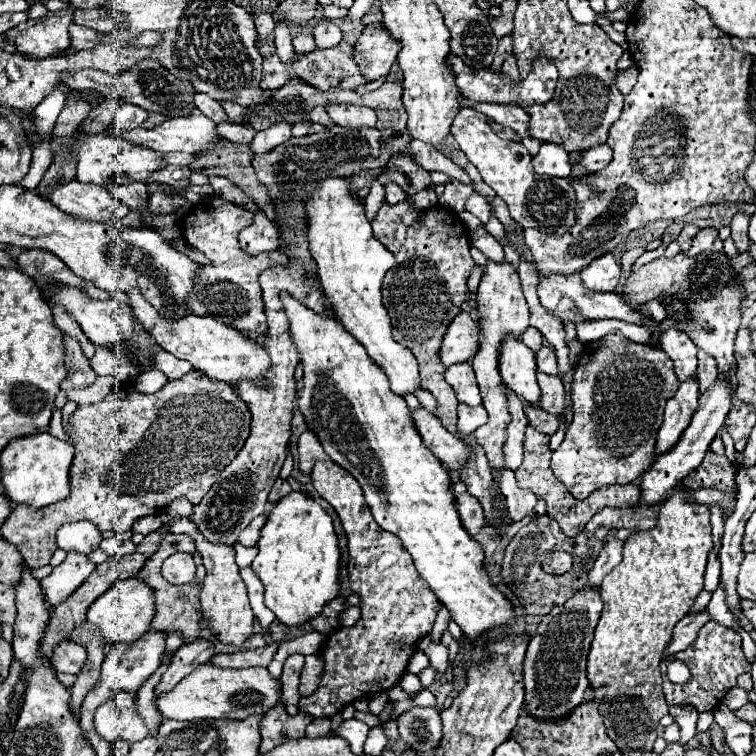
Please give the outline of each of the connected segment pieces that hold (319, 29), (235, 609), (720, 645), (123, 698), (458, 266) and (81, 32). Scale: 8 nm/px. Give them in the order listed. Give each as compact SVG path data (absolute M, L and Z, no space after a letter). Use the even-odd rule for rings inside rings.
M331 22L317 24L313 30L313 36L315 36L317 48L333 48L341 42L341 30L337 24L331 24Z
M179 518L171 526L171 532L183 532L189 534L195 540L195 550L203 558L203 566L207 568L207 576L203 580L203 590L201 590L201 608L203 616L213 628L215 636L233 646L241 646L247 636L253 634L253 622L255 616L251 612L249 600L247 600L247 586L239 574L239 566L235 564L235 548L233 546L215 546L213 542L205 540L205 536L197 530L193 520L189 518Z
M707 622L699 630L695 642L687 650L681 650L681 652L677 652L677 654L673 654L673 656L669 656L669 658L665 658L661 662L663 694L665 694L669 706L673 706L673 704L691 704L699 712L713 710L715 706L721 704L725 692L737 684L737 676L741 676L743 672L749 672L749 668L751 668L751 664L745 658L743 648L741 648L741 634L733 632L731 628L721 626L717 622ZM671 660L683 660L689 666L689 670L693 674L691 682L687 682L683 686L669 682L669 678L667 678L667 664Z
M117 692L111 700L95 710L93 722L101 738L111 744L117 740L127 740L133 744L147 736L147 726L135 710L135 694Z
M405 198L399 204L383 202L375 218L371 220L377 240L385 244L395 256L395 266L387 272L383 282L383 304L391 316L393 336L399 344L407 346L419 360L421 386L437 398L437 416L449 432L455 434L457 424L457 398L453 388L443 380L445 366L437 356L437 348L449 320L457 316L461 304L469 298L467 278L471 274L473 258L469 254L469 234L459 216L443 206L419 210ZM407 212L417 212L417 220L411 226L403 224Z
M73 24L69 28L69 34L71 34L71 48L75 48L75 50L91 50L91 48L99 46L99 42L101 42L101 36L97 30L81 26L81 24Z

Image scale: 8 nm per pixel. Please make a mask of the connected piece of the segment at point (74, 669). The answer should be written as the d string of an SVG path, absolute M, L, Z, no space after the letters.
M61 642L55 648L55 654L51 658L51 664L55 672L65 672L65 674L79 674L83 664L87 660L87 650L75 642Z

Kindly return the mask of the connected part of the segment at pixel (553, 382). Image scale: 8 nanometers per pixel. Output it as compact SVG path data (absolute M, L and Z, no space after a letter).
M537 372L537 382L541 388L539 406L551 414L563 414L565 408L565 390L559 376L549 376L545 372Z

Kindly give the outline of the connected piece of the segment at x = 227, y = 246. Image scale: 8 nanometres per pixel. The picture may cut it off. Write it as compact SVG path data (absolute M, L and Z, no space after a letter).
M219 198L213 200L215 204L209 204L205 212L195 212L195 216L191 216L191 224L185 226L183 230L185 240L211 260L211 264L201 266L197 270L197 276L193 278L195 288L185 298L185 304L193 314L213 316L237 330L265 334L265 314L263 314L257 276L261 270L273 264L287 264L287 256L280 250L264 252L257 256L243 252L237 236L241 228L249 224L251 212L233 202L223 202Z

